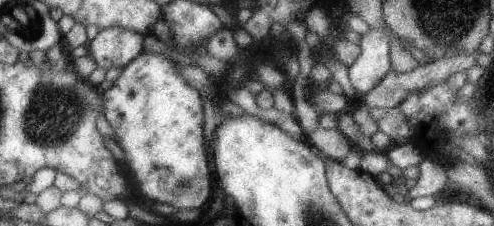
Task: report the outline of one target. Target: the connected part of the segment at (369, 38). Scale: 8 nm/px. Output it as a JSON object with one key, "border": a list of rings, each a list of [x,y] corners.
{"border":[[[381,28],[369,30],[361,35],[359,56],[347,67],[350,85],[358,95],[370,91],[391,68],[389,39]]]}

